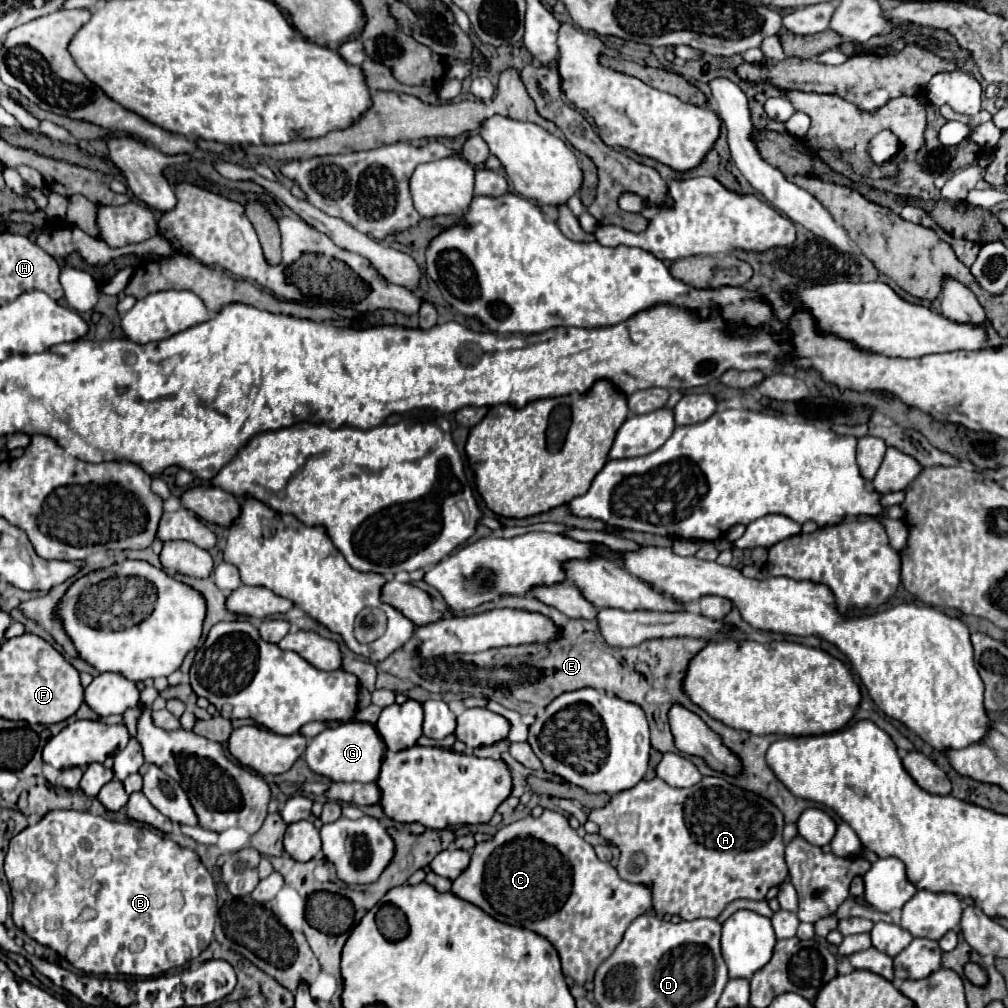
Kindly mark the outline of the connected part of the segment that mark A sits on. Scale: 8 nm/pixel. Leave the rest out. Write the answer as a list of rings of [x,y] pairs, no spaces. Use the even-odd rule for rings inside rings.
[[[707,775],[701,779],[699,785],[691,789],[675,789],[669,787],[663,779],[655,777],[651,781],[641,781],[631,789],[625,789],[611,797],[611,801],[589,813],[589,819],[599,825],[599,835],[609,839],[613,845],[619,847],[619,877],[629,883],[639,883],[651,889],[653,909],[659,913],[679,915],[681,919],[697,919],[697,917],[711,917],[717,919],[723,909],[739,899],[765,899],[771,887],[781,885],[787,881],[787,865],[785,865],[785,843],[783,843],[783,813],[767,799],[757,793],[745,791],[723,777]],[[713,803],[715,813],[705,805]],[[765,815],[765,823],[759,827],[761,817]],[[633,851],[643,851],[647,855],[647,865],[639,873],[629,873],[627,863]]]

